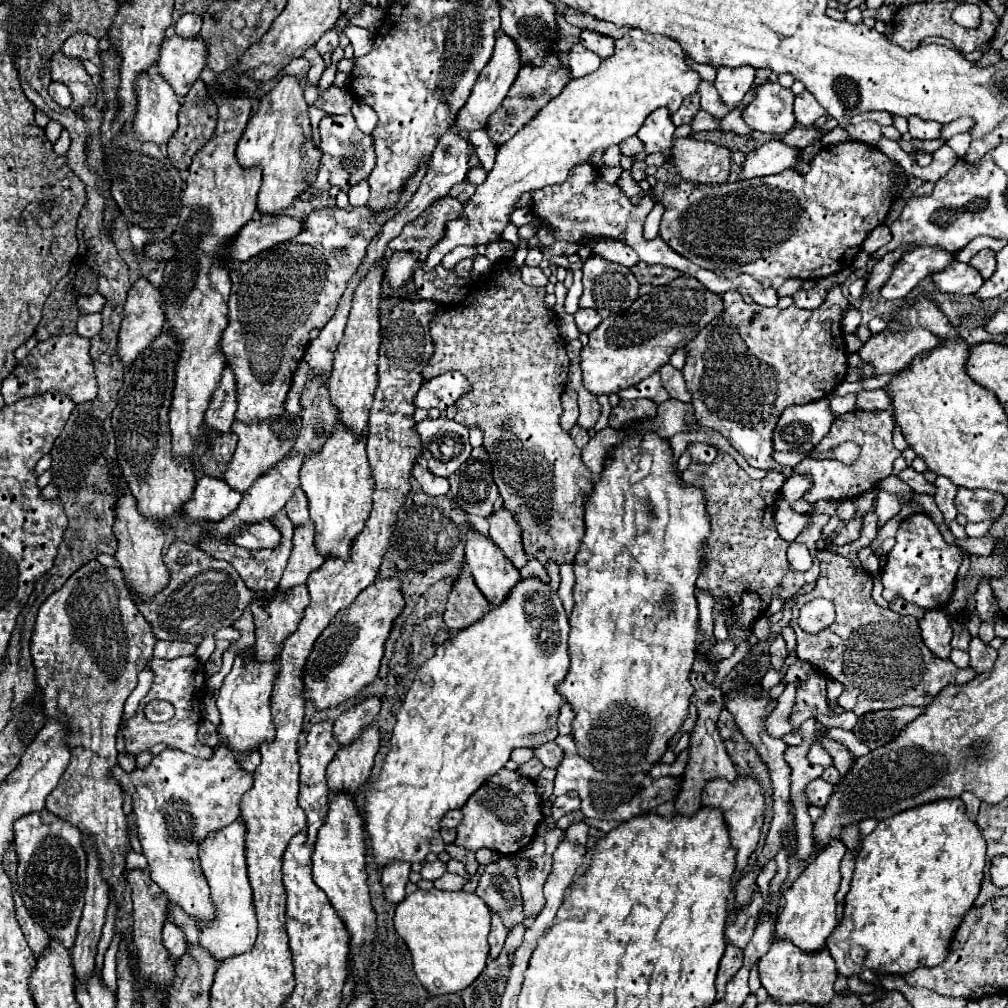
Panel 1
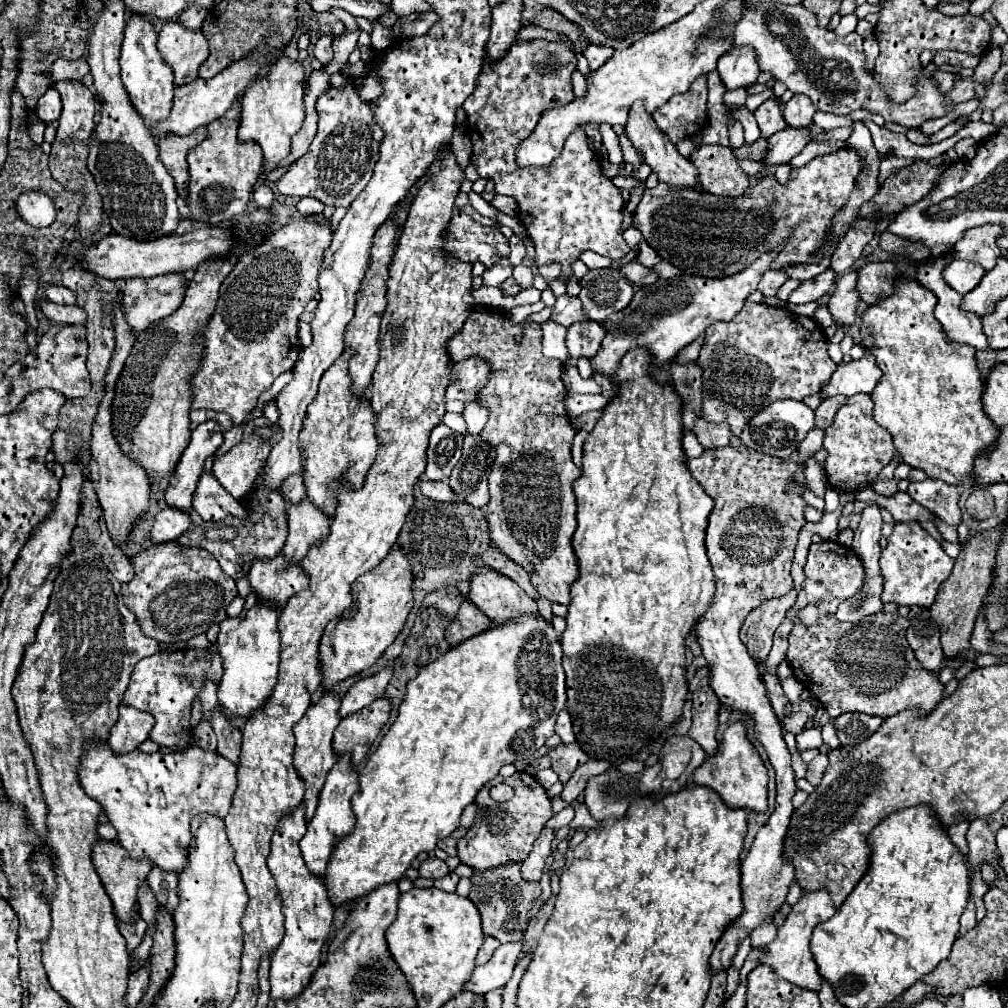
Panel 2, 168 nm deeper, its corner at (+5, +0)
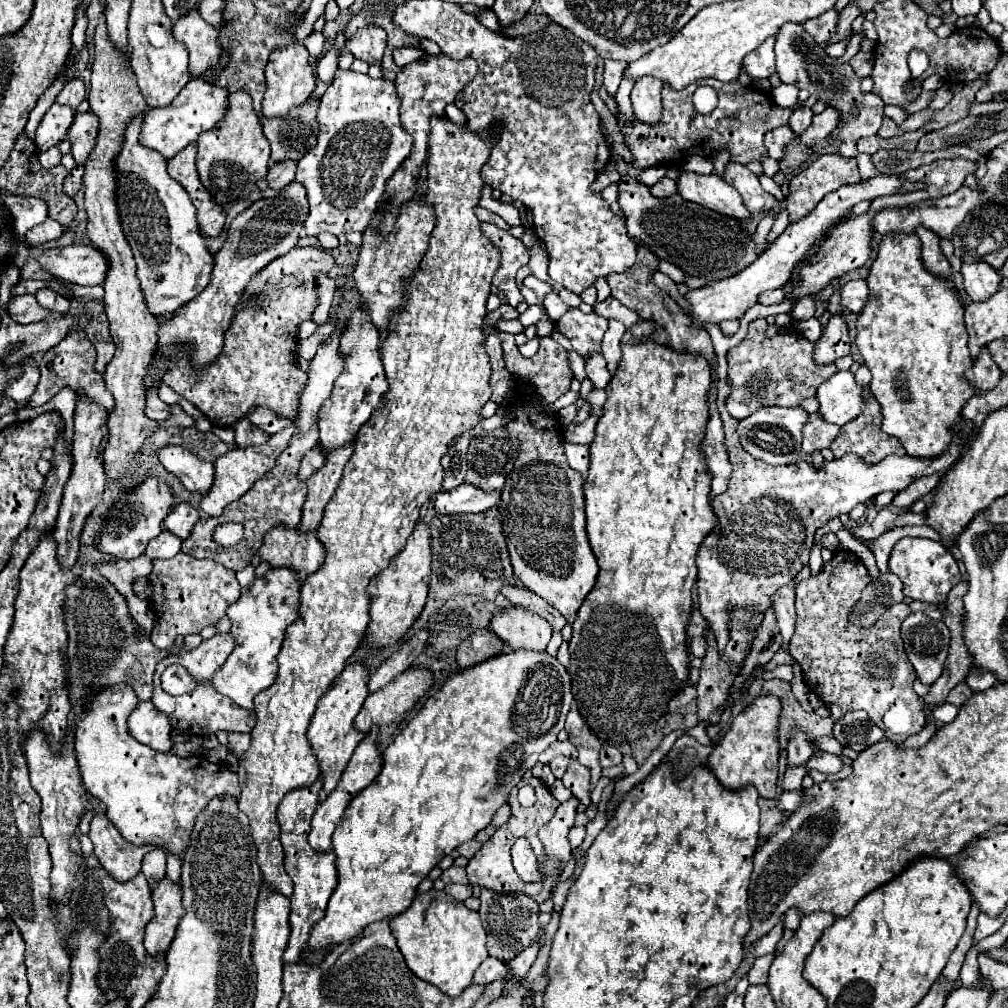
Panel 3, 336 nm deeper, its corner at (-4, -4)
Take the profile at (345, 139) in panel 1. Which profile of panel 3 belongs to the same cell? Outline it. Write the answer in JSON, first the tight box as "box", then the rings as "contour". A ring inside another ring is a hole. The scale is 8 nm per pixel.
{"box":[296,68,412,236],"contour":[[[338,68],[332,84],[320,98],[318,108],[318,140],[304,158],[298,162],[296,182],[300,182],[308,192],[310,214],[304,222],[308,236],[318,236],[322,232],[330,232],[334,236],[346,232],[364,232],[368,222],[372,222],[372,214],[384,194],[386,180],[394,174],[394,170],[408,158],[412,150],[412,136],[404,132],[400,126],[400,98],[396,96],[396,88],[388,80],[374,80],[368,74],[360,74],[354,70]]]}

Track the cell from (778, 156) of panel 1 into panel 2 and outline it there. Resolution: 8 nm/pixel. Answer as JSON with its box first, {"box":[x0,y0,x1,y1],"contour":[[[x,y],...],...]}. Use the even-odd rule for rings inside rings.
{"box":[763,126,811,166],"contour":[[[811,126],[807,128],[785,128],[769,138],[769,152],[763,160],[767,166],[773,164],[789,164],[793,156],[797,156],[805,144],[811,140]]]}

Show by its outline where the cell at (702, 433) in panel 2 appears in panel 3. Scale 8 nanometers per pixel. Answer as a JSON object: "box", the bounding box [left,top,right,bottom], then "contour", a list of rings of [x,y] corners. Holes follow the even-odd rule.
{"box":[738,406,810,464],"contour":[[[770,406],[760,408],[752,416],[740,420],[738,424],[738,436],[742,442],[742,448],[750,452],[754,458],[764,460],[768,464],[792,464],[798,460],[800,446],[802,446],[802,428],[808,422],[810,414],[804,408],[782,408],[782,406]]]}

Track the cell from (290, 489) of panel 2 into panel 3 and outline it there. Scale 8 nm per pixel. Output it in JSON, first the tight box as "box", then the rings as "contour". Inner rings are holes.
{"box":[298,446,324,482],"contour":[[[316,446],[302,458],[302,466],[300,466],[300,472],[298,472],[298,480],[300,482],[308,482],[308,478],[322,468],[324,464],[324,454],[320,454],[320,450],[316,450]]]}

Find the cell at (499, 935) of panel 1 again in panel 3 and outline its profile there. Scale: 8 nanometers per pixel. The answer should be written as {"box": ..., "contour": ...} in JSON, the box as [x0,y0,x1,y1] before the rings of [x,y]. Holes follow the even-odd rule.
{"box":[474,956,506,984],"contour":[[[488,956],[488,958],[480,964],[480,968],[476,970],[476,974],[474,974],[474,984],[490,984],[490,982],[502,978],[504,974],[506,974],[504,962],[500,962],[498,958]]]}

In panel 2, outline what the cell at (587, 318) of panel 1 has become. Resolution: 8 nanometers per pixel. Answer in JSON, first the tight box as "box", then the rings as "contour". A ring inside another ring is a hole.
{"box":[567,322,603,358],"contour":[[[579,322],[567,328],[567,348],[573,358],[593,358],[603,340],[603,326],[597,322]]]}

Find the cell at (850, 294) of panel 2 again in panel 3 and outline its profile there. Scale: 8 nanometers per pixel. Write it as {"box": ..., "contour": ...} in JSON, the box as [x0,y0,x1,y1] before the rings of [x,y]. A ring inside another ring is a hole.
{"box":[816,314,850,364],"contour":[[[834,314],[824,328],[822,338],[816,342],[816,362],[830,364],[846,354],[850,354],[848,324],[842,314]]]}

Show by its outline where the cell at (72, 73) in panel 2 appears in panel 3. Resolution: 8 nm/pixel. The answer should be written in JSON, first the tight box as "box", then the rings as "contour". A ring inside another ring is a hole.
{"box":[56,78,86,108],"contour":[[[74,78],[74,80],[70,80],[70,82],[62,88],[62,92],[56,96],[56,102],[58,102],[58,104],[68,104],[68,106],[76,108],[76,106],[84,100],[84,96],[86,96],[86,84],[84,84],[80,78]]]}

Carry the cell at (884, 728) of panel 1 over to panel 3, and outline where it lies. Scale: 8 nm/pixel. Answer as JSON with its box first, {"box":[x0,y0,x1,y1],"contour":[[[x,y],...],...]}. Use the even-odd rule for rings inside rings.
{"box":[834,710,884,752],"contour":[[[852,710],[844,714],[834,724],[834,736],[842,746],[848,746],[856,752],[862,752],[866,746],[876,744],[884,738],[884,730],[880,730],[864,710]]]}

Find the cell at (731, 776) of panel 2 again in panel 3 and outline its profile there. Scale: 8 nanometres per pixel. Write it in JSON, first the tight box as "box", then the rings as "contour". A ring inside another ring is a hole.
{"box":[706,694,782,798],"contour":[[[772,694],[756,698],[742,714],[738,714],[718,742],[714,752],[710,754],[706,766],[714,772],[718,782],[728,790],[744,790],[754,786],[762,798],[776,796],[776,780],[778,780],[778,714],[782,706],[780,700]]]}

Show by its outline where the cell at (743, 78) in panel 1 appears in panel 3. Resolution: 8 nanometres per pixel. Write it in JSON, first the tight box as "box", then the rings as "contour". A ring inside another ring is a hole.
{"box":[742,36,776,78],"contour":[[[770,36],[768,40],[764,40],[752,54],[748,54],[748,58],[744,58],[742,66],[750,78],[770,78],[776,72],[774,38]]]}

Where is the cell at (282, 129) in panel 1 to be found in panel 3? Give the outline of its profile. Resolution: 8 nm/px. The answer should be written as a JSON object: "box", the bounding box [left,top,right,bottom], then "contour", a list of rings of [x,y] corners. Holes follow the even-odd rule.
{"box":[262,42,316,118],"contour":[[[294,42],[292,46],[274,50],[266,66],[266,94],[262,100],[262,116],[264,118],[288,118],[288,112],[292,108],[306,104],[306,100],[314,92],[314,86],[316,86],[316,76],[314,76],[312,66],[308,64],[308,50],[302,44]]]}

